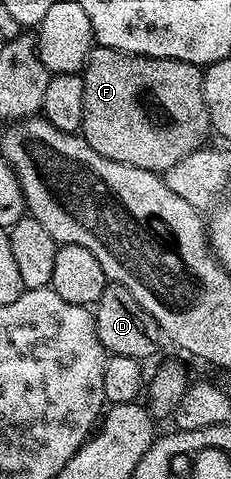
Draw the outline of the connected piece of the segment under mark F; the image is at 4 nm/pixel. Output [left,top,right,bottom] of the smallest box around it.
[80,47,211,174]

